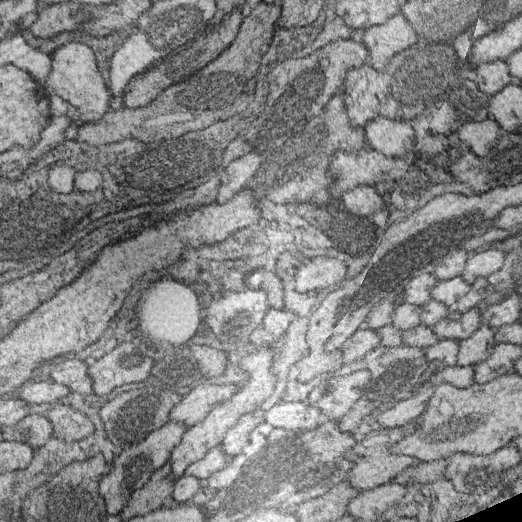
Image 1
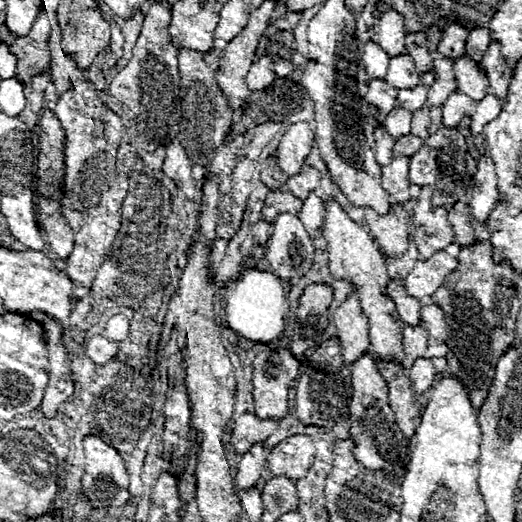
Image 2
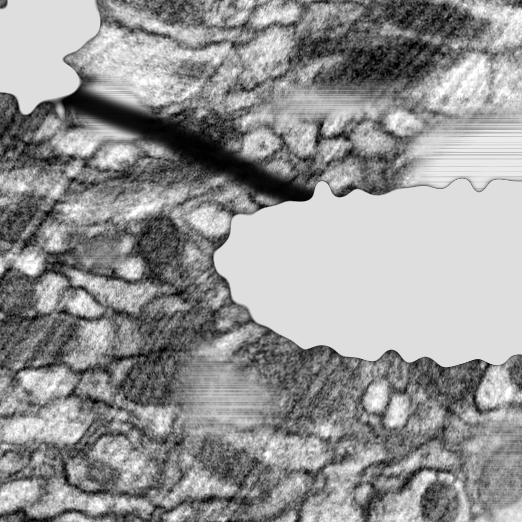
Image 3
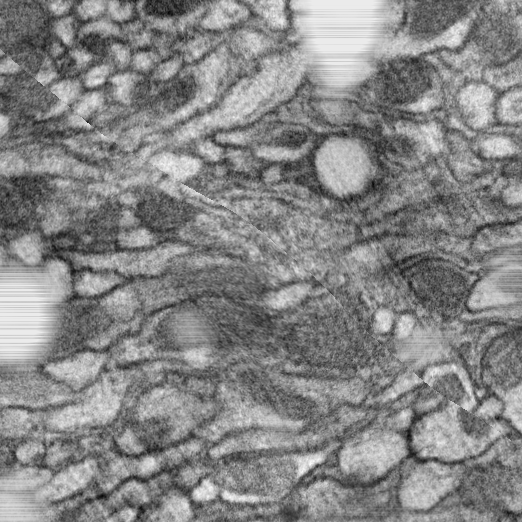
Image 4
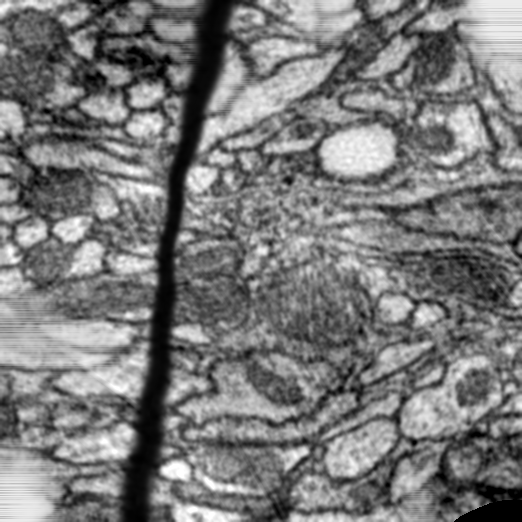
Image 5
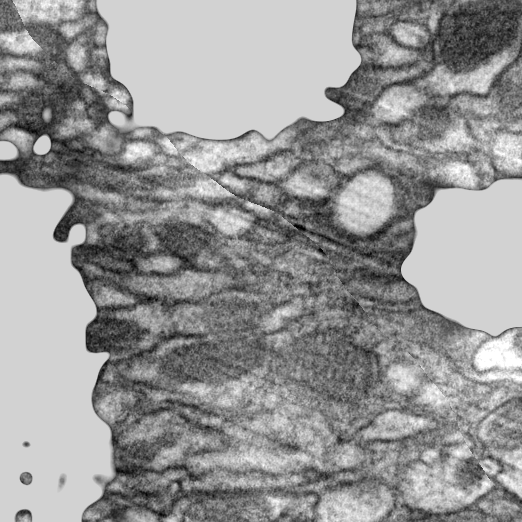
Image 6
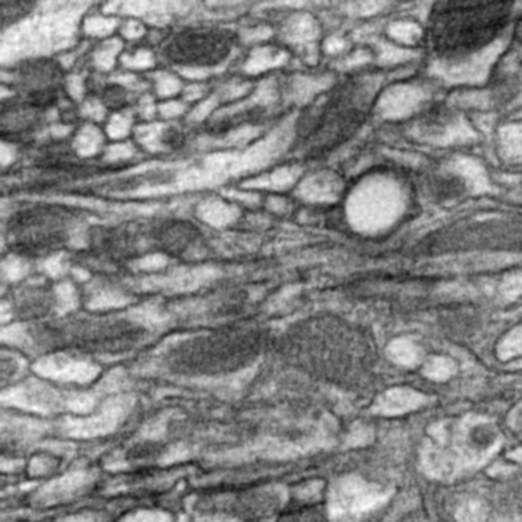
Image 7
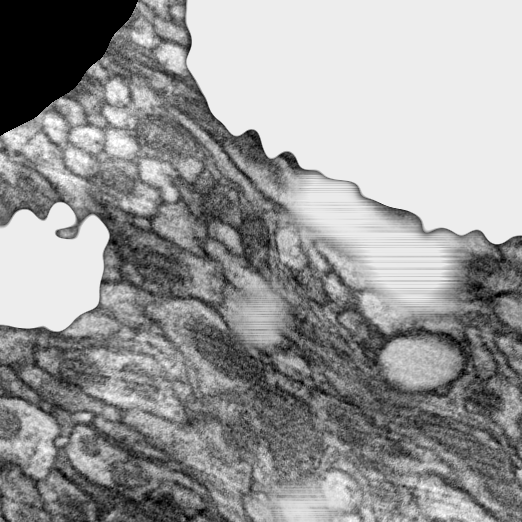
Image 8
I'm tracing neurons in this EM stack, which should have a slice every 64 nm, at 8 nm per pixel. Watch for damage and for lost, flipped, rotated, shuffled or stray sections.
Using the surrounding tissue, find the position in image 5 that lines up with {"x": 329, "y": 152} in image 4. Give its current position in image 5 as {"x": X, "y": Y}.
{"x": 337, "y": 139}

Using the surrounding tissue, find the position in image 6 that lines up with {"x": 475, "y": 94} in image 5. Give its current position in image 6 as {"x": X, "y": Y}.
{"x": 469, "y": 157}

